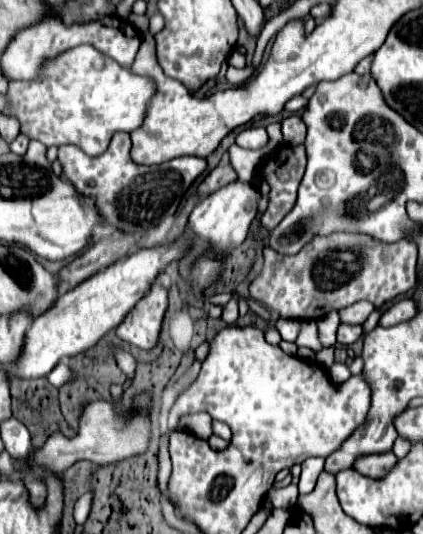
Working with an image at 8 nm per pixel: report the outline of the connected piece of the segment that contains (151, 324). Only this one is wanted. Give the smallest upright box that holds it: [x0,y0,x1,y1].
[116,281,168,351]

